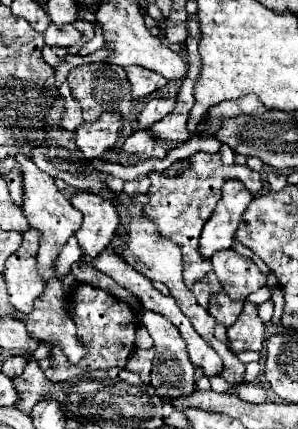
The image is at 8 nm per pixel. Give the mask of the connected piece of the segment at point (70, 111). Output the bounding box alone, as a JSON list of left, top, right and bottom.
[59,83,83,133]

